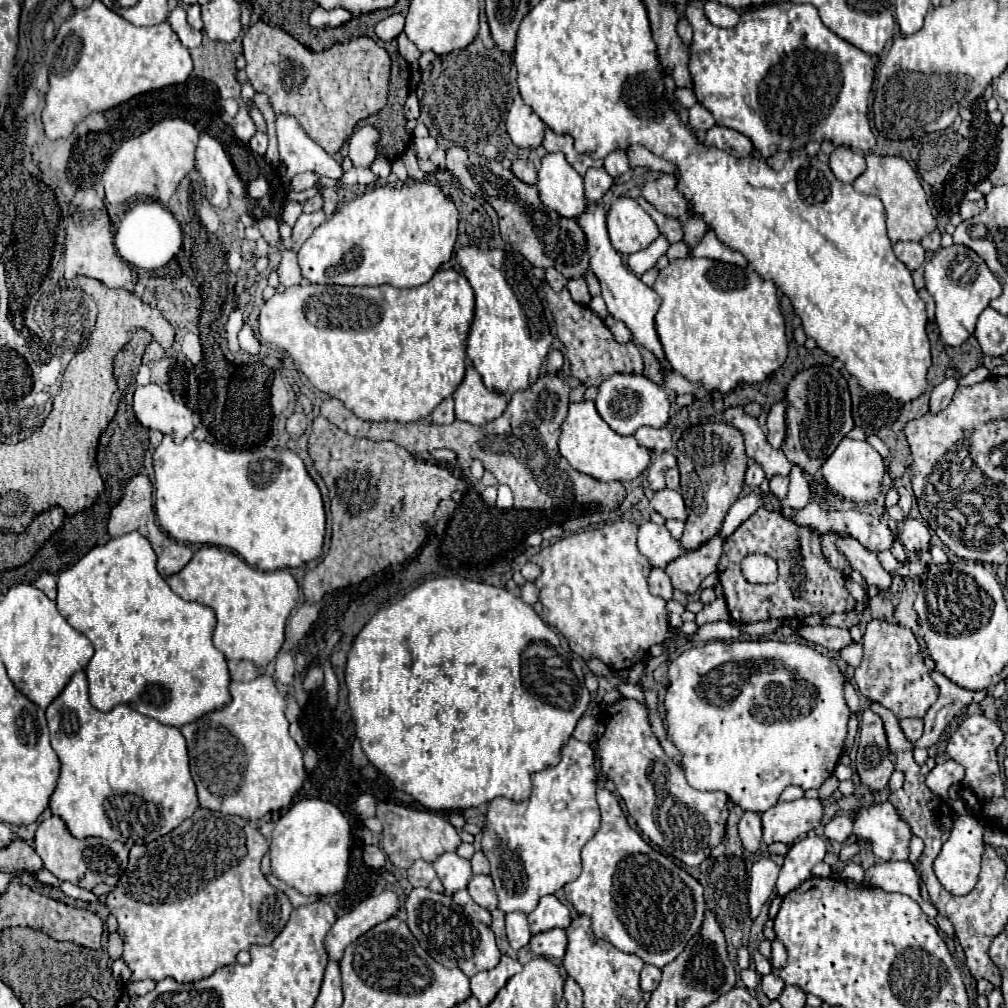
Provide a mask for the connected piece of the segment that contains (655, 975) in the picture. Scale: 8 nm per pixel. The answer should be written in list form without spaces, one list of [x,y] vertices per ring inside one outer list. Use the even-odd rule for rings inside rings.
[[[646,964],[646,966],[642,968],[642,972],[640,972],[640,988],[642,988],[644,992],[652,992],[652,990],[658,986],[660,976],[662,976],[662,972],[660,972],[656,966]]]

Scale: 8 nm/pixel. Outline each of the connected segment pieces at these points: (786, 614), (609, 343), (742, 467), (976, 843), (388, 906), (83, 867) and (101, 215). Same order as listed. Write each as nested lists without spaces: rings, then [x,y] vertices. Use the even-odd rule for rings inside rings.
[[[760,508],[724,542],[718,578],[724,588],[728,612],[736,622],[758,622],[768,618],[800,618],[804,614],[830,616],[854,610],[856,602],[846,590],[846,574],[832,568],[822,554],[822,534],[784,516],[780,510]],[[748,554],[766,554],[778,564],[778,580],[772,584],[750,584],[740,574],[740,562]]]
[[[544,284],[544,294],[548,298],[548,306],[552,310],[558,338],[566,346],[566,356],[570,360],[572,374],[586,386],[600,386],[608,376],[612,374],[642,374],[644,362],[638,352],[638,346],[634,342],[630,344],[618,344],[612,338],[612,332],[604,326],[602,320],[598,320],[588,306],[574,304],[570,294],[566,290],[554,292],[548,284]]]
[[[702,422],[690,426],[680,436],[676,458],[680,470],[680,492],[688,510],[680,546],[686,552],[692,552],[710,542],[720,532],[726,512],[742,492],[748,456],[744,452],[742,434],[736,428],[730,428],[722,422]]]
[[[956,816],[954,818],[954,832],[950,834],[950,840],[942,846],[942,852],[936,858],[934,872],[940,878],[942,886],[954,896],[968,894],[978,880],[980,872],[980,858],[982,858],[982,848],[984,848],[984,824],[980,824],[974,816]]]
[[[384,890],[378,896],[362,900],[352,912],[340,916],[336,924],[330,928],[326,936],[328,956],[338,962],[348,944],[352,944],[358,936],[362,936],[376,924],[396,916],[398,910],[400,910],[400,900],[398,894],[392,890]]]
[[[58,816],[46,818],[38,826],[34,840],[36,840],[36,854],[42,858],[44,868],[48,868],[58,880],[72,882],[86,890],[92,890],[98,884],[116,886],[128,864],[128,850],[122,842],[108,842],[98,838],[78,840],[70,836],[70,832],[66,832],[66,826],[62,824],[62,820],[58,820]]]
[[[78,190],[74,200],[70,202],[70,224],[66,228],[66,244],[64,244],[64,278],[72,280],[76,276],[88,276],[104,282],[110,288],[126,288],[134,292],[134,272],[128,264],[118,256],[116,246],[112,244],[110,234],[110,218],[106,214],[106,206],[96,190]]]

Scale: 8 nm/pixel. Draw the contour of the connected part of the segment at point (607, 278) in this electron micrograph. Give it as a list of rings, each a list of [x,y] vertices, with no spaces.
[[[588,206],[586,212],[578,218],[578,224],[582,226],[582,230],[586,232],[586,238],[588,238],[590,268],[594,268],[594,274],[600,280],[602,298],[604,298],[604,302],[608,306],[608,314],[614,316],[618,322],[624,322],[626,328],[630,330],[634,342],[638,346],[644,346],[646,350],[650,350],[654,354],[654,358],[666,370],[670,370],[664,352],[658,348],[660,340],[658,340],[658,334],[656,334],[656,328],[654,328],[654,314],[656,314],[658,304],[660,304],[658,294],[652,288],[648,288],[640,278],[636,278],[632,274],[632,270],[624,268],[620,254],[610,244],[610,238],[608,238],[608,232],[606,232],[606,216],[604,216],[604,210],[600,206]]]

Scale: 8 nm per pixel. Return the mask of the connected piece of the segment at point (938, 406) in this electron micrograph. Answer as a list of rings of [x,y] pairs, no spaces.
[[[946,378],[944,382],[940,382],[940,384],[932,390],[932,396],[930,396],[930,412],[940,412],[940,410],[944,410],[944,408],[950,404],[956,388],[958,388],[956,378]]]

